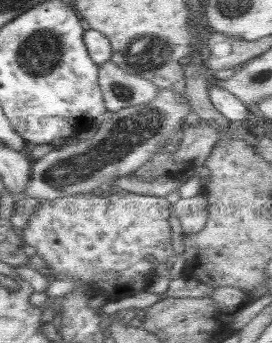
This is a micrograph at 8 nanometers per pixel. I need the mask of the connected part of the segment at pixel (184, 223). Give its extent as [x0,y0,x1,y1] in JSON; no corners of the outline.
[172,195,209,233]

